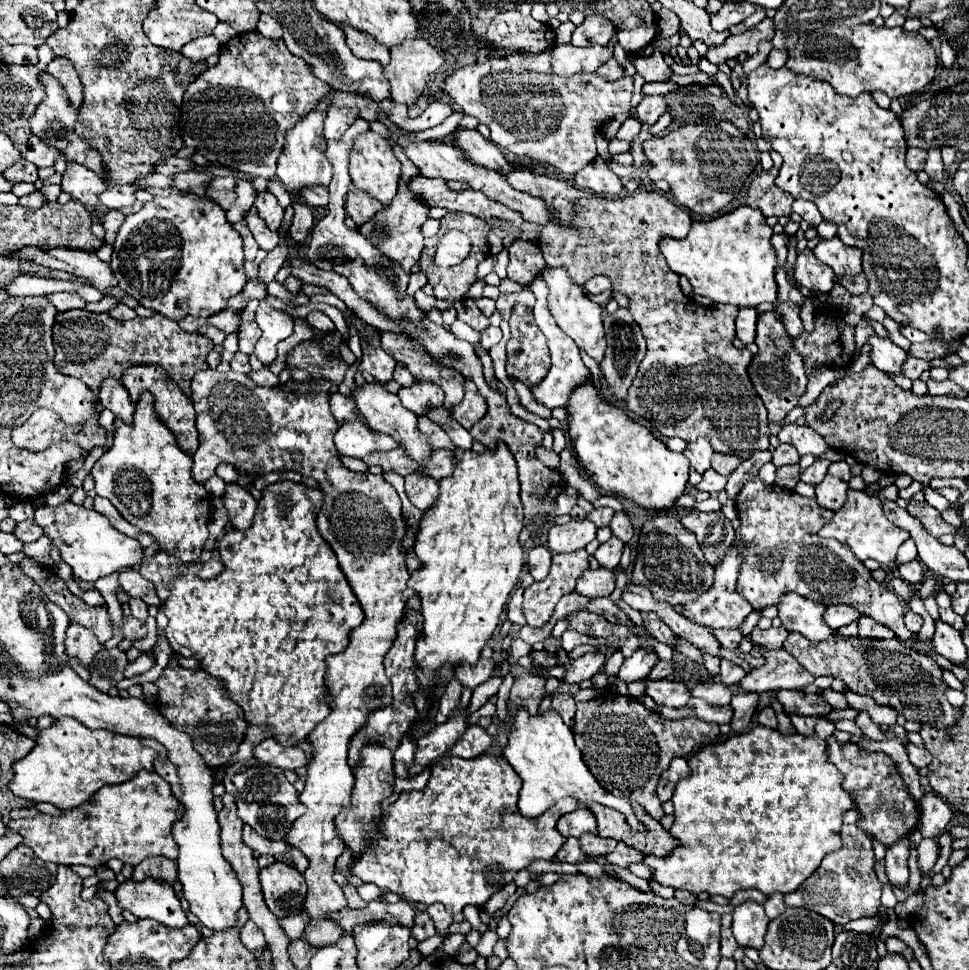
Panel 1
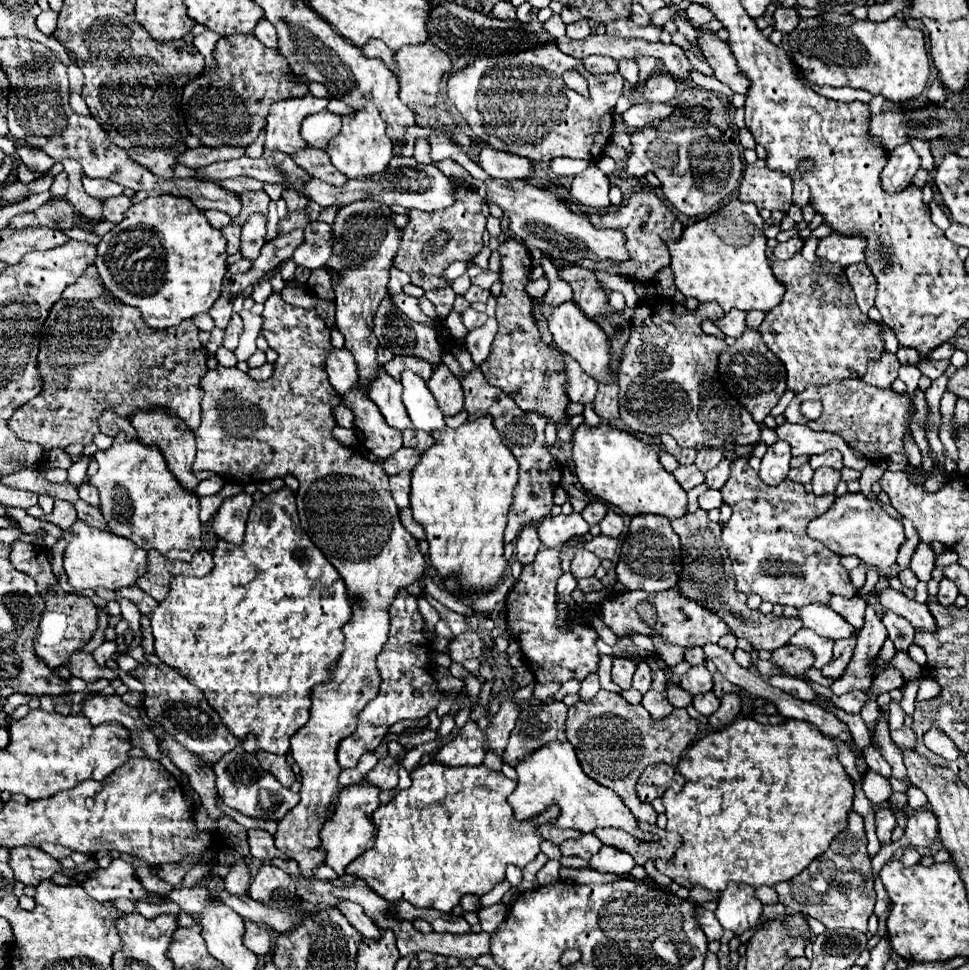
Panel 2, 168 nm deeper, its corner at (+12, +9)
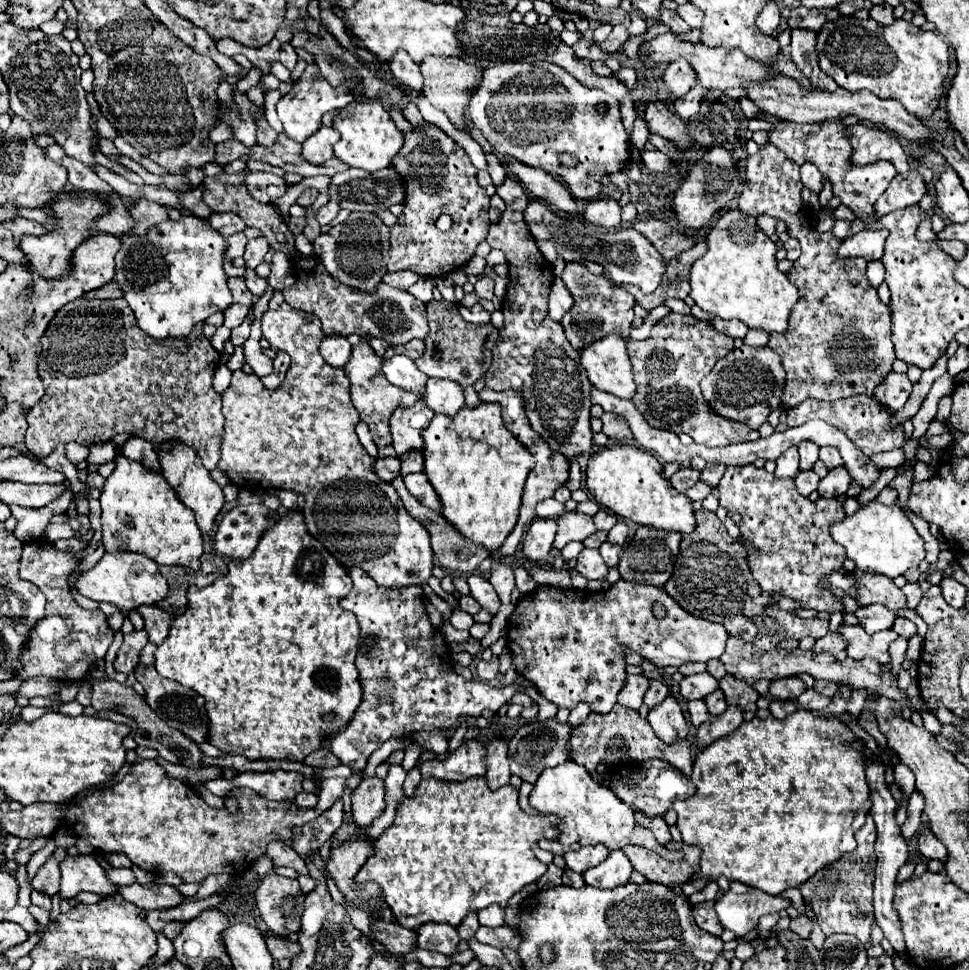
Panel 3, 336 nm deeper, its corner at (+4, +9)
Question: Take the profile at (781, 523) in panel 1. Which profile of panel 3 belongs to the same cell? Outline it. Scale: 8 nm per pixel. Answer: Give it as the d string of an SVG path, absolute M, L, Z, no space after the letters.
M744 465L744 467L726 467L724 477L718 483L718 493L720 493L720 505L728 511L738 511L742 515L740 521L740 543L748 551L748 567L762 587L762 591L776 595L780 593L782 597L794 599L800 603L802 609L814 609L814 611L826 611L834 613L840 611L844 613L844 599L834 597L828 585L822 589L820 581L826 581L834 571L840 571L846 555L844 547L840 547L832 535L828 533L828 527L834 519L844 519L844 507L838 499L824 499L820 497L818 501L812 501L810 497L804 497L796 491L794 479L778 479L770 475L766 469L758 469L754 465Z

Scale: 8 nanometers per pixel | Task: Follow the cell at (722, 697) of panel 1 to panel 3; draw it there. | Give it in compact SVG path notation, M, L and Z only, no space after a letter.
M696 673L696 675L688 675L680 681L680 695L686 699L686 701L692 701L692 699L704 699L708 693L716 691L718 689L718 681L708 673Z

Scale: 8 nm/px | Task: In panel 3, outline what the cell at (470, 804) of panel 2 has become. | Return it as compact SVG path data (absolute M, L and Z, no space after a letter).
M472 777L472 779L460 781L460 783L444 783L442 779L422 779L420 785L416 787L414 797L406 797L406 799L400 801L400 805L398 805L398 809L396 809L394 823L376 839L376 843L374 843L374 845L376 845L376 851L374 851L374 855L368 857L368 861L364 863L364 867L358 871L356 883L364 883L364 881L374 881L374 883L378 883L378 885L382 887L384 901L390 905L390 909L392 909L396 921L398 921L402 927L418 929L422 923L428 923L428 921L450 923L450 925L458 927L460 921L464 919L464 915L466 915L468 911L480 911L480 909L484 909L484 907L488 907L488 905L492 905L492 903L506 905L506 901L508 901L514 893L518 893L524 885L538 881L538 879L546 873L548 865L542 863L542 861L538 861L538 857L534 855L532 847L534 847L540 839L556 837L556 833L558 833L558 831L556 831L556 825L548 823L546 817L542 817L542 815L532 817L532 815L528 815L528 813L522 811L522 807L518 805L518 789L512 787L510 783L504 785L504 787L500 787L500 789L496 789L496 791L492 791L492 789L488 787L488 783L486 783L484 777Z

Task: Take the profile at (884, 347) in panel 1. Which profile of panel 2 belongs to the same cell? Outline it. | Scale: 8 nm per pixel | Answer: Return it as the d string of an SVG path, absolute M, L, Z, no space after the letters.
M884 351L884 355L876 363L868 365L868 371L862 377L862 381L874 387L880 387L880 389L890 389L890 385L898 377L898 369L900 369L900 363L896 355Z

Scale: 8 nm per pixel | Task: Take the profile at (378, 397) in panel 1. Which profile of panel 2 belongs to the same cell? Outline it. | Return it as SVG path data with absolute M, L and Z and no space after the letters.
M332 349L326 359L326 371L332 387L342 395L348 391L348 387L356 385L356 363L348 349Z

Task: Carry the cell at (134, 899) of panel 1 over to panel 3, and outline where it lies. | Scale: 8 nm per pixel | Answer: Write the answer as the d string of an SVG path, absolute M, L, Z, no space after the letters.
M78 855L76 859L66 857L60 865L62 887L60 897L72 899L80 891L90 891L96 895L114 895L116 883L106 877L106 871L90 855Z

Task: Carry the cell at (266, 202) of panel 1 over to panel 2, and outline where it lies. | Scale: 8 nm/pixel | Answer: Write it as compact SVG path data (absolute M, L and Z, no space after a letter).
M252 213L242 227L242 237L240 237L240 253L244 259L258 259L262 245L266 243L266 217L260 213Z

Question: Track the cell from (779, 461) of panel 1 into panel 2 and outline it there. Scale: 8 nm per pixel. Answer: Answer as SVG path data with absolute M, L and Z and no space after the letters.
M776 441L774 445L770 445L766 449L766 455L762 459L762 465L760 465L760 479L766 483L766 485L778 485L786 479L790 471L790 447L788 443L784 441Z

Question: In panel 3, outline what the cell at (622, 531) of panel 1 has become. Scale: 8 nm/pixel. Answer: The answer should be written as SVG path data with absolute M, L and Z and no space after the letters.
M620 519L620 521L608 531L608 541L622 545L622 543L626 541L626 537L628 537L628 525Z

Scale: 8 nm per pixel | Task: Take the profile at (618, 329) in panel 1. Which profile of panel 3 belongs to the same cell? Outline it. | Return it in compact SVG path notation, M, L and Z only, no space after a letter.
M604 413L602 415L602 433L606 433L612 439L624 441L624 439L632 439L632 429L628 427L628 423L624 423L624 419L620 419L620 415L612 415L612 413Z

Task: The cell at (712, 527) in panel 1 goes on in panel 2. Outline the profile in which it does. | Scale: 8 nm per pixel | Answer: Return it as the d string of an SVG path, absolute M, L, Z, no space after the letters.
M698 509L696 513L688 513L684 519L678 519L672 523L674 533L680 537L680 557L682 557L682 573L678 581L680 595L704 605L708 611L716 613L722 621L726 621L728 629L736 637L744 637L754 643L758 651L768 649L774 651L778 647L784 647L790 637L802 627L800 619L790 617L776 617L776 615L762 615L760 611L752 611L746 605L746 595L734 589L734 575L732 575L732 563L728 559L728 551L720 539L720 525L708 519L708 513Z

